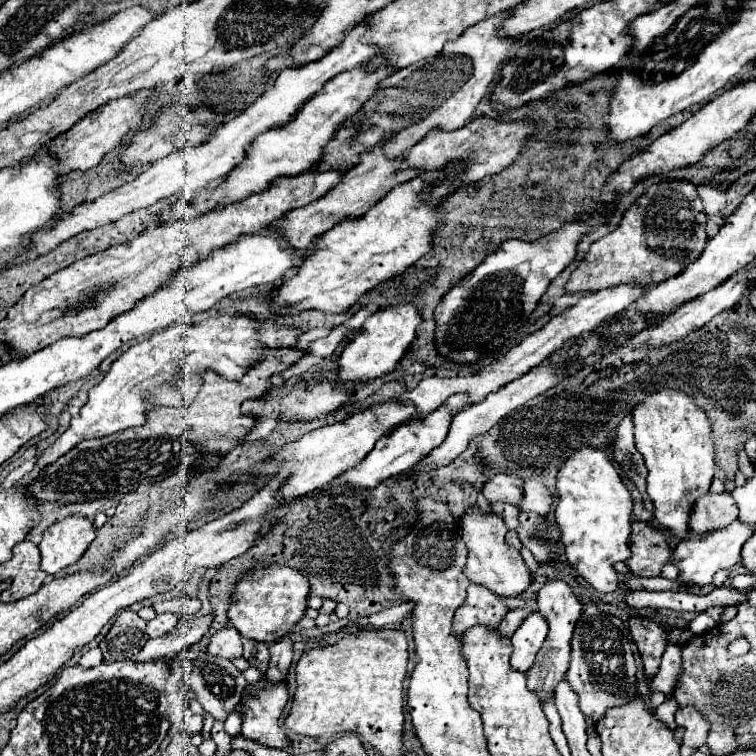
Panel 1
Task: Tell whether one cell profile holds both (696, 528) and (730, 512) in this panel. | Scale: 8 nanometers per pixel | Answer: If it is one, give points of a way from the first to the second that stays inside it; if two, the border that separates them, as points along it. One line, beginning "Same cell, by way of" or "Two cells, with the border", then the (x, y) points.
Same cell, by way of (714, 523)

